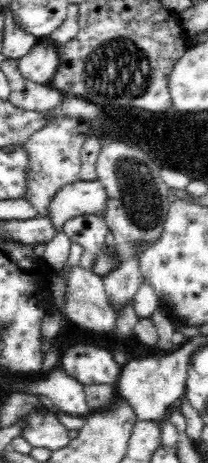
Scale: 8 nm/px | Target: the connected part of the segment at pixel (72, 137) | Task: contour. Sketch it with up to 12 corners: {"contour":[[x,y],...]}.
{"contour":[[52,119],[25,142],[25,199],[49,206],[81,180],[80,119]]}

